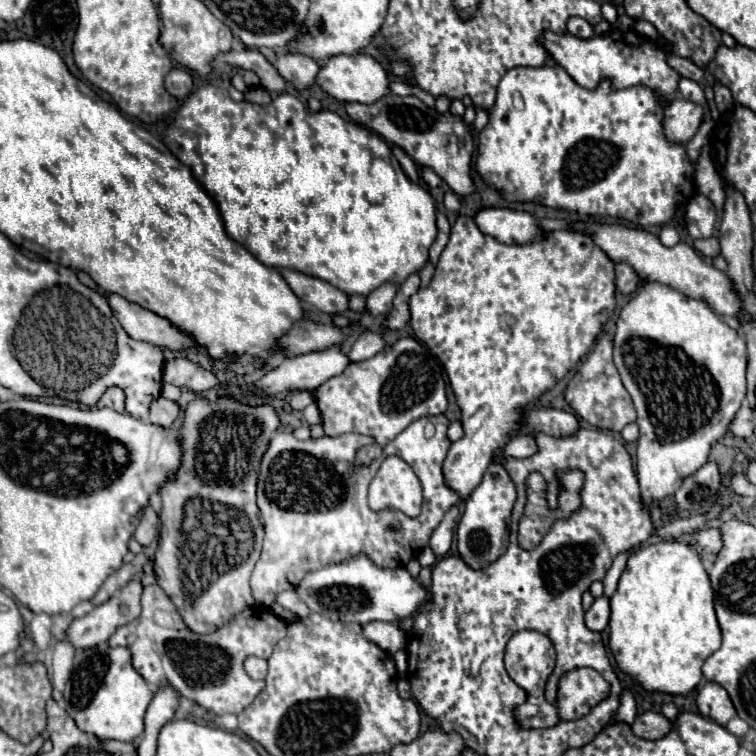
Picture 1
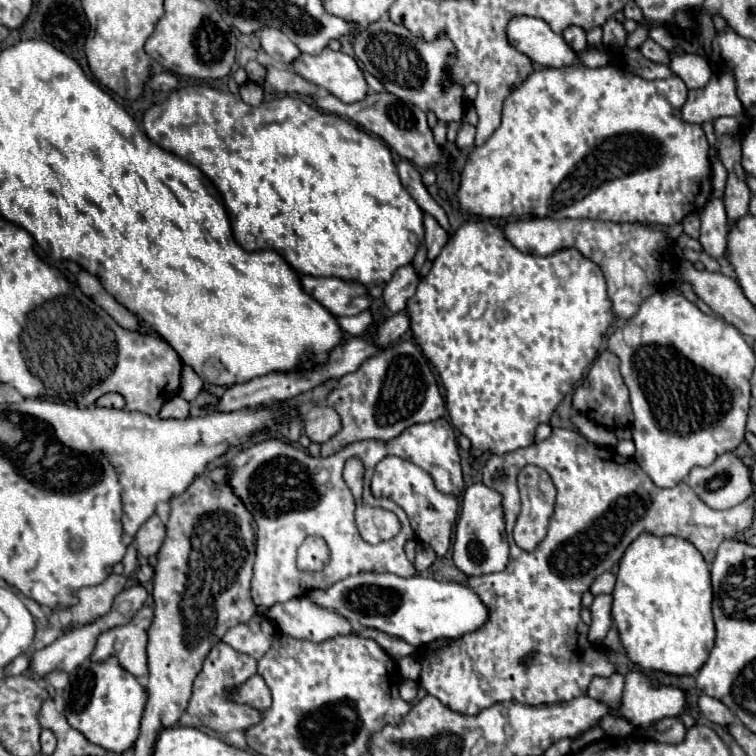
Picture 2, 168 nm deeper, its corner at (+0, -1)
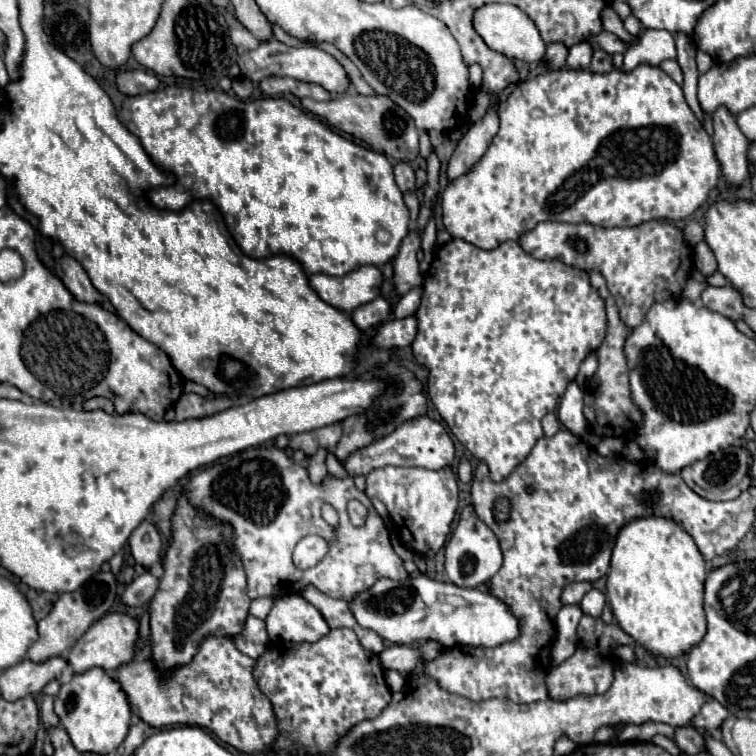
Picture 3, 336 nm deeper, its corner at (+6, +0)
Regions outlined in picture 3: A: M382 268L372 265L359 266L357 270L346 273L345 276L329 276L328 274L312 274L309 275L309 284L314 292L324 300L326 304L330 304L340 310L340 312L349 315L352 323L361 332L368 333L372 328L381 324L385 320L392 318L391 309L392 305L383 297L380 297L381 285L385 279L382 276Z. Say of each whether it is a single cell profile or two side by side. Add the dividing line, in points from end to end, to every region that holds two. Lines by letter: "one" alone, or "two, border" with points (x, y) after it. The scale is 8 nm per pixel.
A: two, border (379, 297), (362, 303), (349, 315)

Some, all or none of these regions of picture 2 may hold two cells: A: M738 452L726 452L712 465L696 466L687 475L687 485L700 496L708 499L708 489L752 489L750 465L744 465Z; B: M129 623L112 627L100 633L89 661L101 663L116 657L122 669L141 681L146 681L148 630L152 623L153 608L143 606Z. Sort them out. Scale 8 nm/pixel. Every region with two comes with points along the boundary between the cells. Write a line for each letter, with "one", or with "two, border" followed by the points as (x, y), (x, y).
A: one
B: one

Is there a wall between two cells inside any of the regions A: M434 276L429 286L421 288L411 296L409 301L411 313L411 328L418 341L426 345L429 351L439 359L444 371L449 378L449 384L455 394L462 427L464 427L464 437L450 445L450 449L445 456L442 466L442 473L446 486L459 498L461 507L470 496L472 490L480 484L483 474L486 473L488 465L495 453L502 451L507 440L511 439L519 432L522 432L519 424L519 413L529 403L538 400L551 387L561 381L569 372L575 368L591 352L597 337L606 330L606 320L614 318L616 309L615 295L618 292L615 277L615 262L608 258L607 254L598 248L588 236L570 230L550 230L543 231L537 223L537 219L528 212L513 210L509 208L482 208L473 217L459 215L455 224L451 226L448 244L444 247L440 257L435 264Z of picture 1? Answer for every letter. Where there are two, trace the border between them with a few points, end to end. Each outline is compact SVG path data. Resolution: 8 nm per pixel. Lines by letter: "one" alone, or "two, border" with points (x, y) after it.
A: two, border (473, 217), (475, 225), (481, 231), (503, 243), (526, 243), (538, 238), (543, 231)

